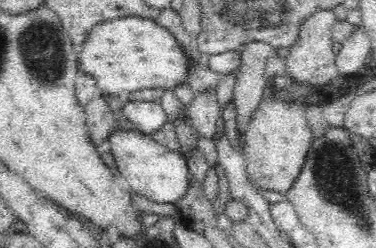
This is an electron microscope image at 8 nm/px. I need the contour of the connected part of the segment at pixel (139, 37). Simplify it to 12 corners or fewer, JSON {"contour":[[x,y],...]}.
{"contour":[[138,16],[102,21],[78,56],[99,95],[171,90],[189,60]]}

